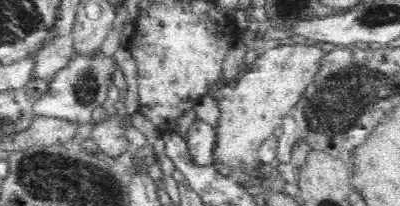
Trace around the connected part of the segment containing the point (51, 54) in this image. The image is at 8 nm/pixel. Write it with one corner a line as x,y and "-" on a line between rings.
57,36
36,56
30,78
42,80
50,85
57,72
69,64
73,54
71,37

